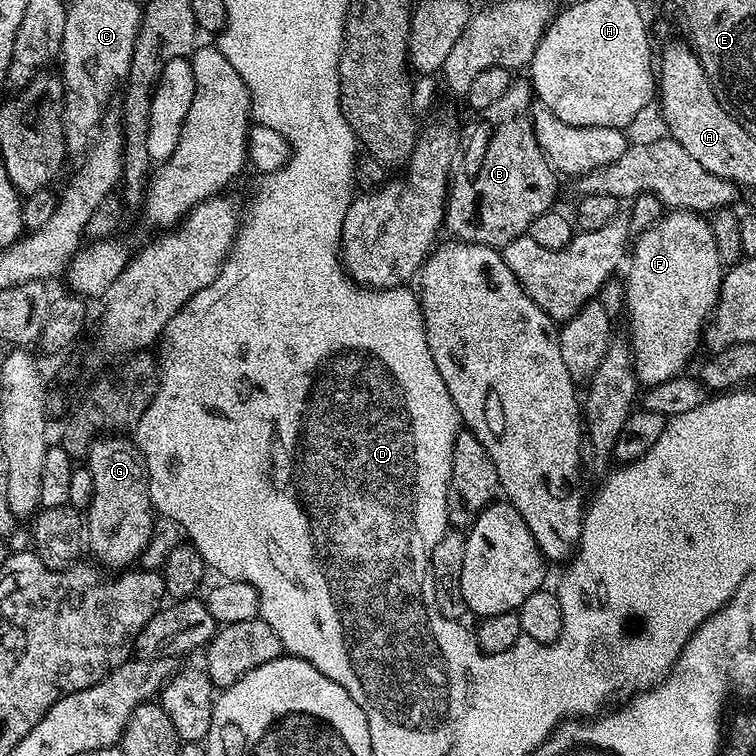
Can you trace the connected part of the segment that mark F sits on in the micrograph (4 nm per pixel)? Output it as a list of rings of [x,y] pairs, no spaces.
[[[665,211],[657,224],[639,233],[635,240],[627,261],[626,317],[628,316],[628,328],[632,331],[632,365],[637,381],[641,385],[651,386],[681,375],[686,369],[684,367],[691,362],[696,347],[702,344],[706,325],[716,311],[716,300],[720,296],[720,282],[724,278],[725,269],[718,258],[718,246],[714,246],[712,225],[698,212]]]

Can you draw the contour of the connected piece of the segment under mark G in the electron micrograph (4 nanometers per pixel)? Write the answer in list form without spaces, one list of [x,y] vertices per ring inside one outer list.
[[[105,434],[93,442],[86,457],[90,478],[94,478],[94,498],[86,510],[86,544],[105,569],[116,568],[108,570],[124,570],[139,561],[154,523],[144,455],[131,439],[124,439],[128,438]]]

